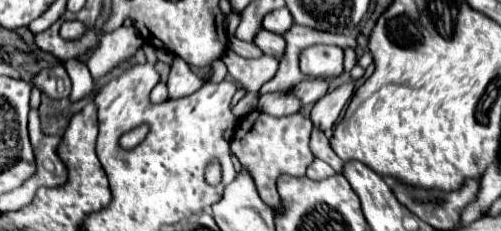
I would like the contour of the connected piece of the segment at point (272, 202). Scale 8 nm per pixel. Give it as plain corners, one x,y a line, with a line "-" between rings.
252,111
250,115
242,117
236,125
234,137
230,141
230,151
250,171
262,201
270,209
274,209
276,215
284,211
284,205
276,191
276,177
288,171
306,171
306,167
314,161
314,155
308,147
310,131
312,131
310,119
300,113
288,117
272,117
260,111

